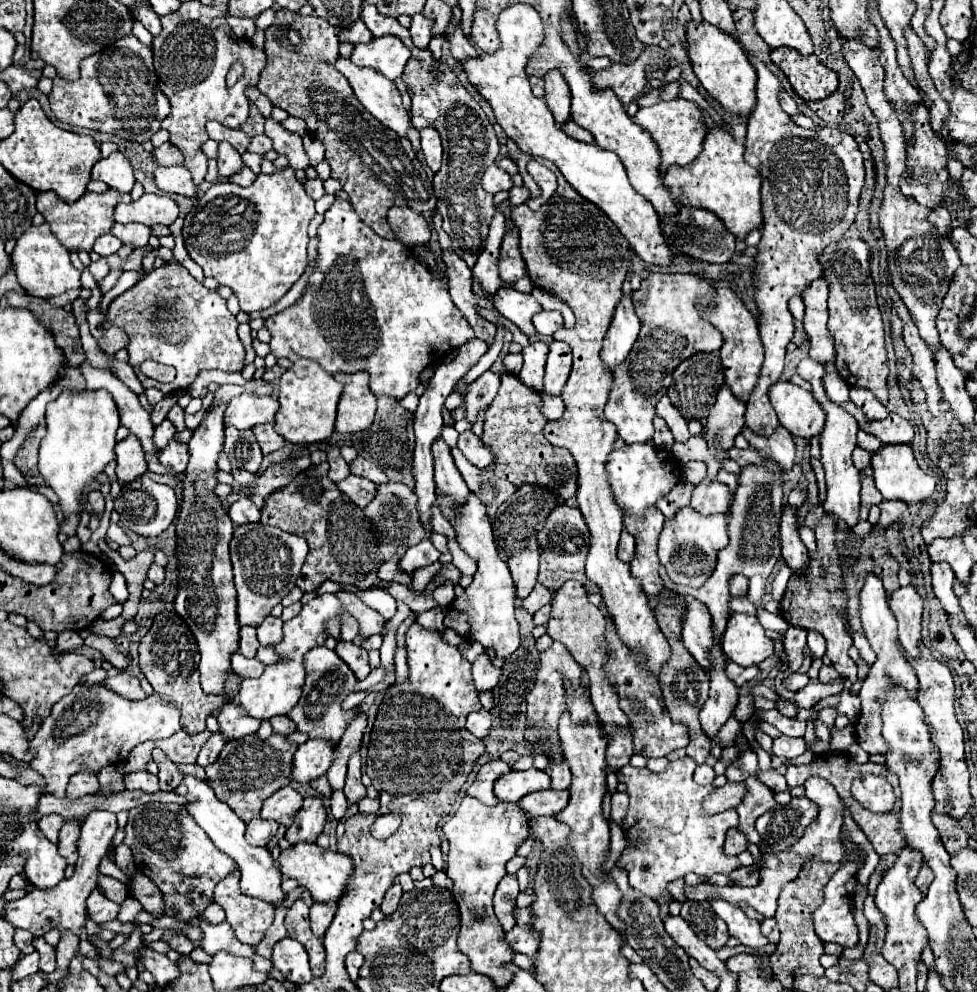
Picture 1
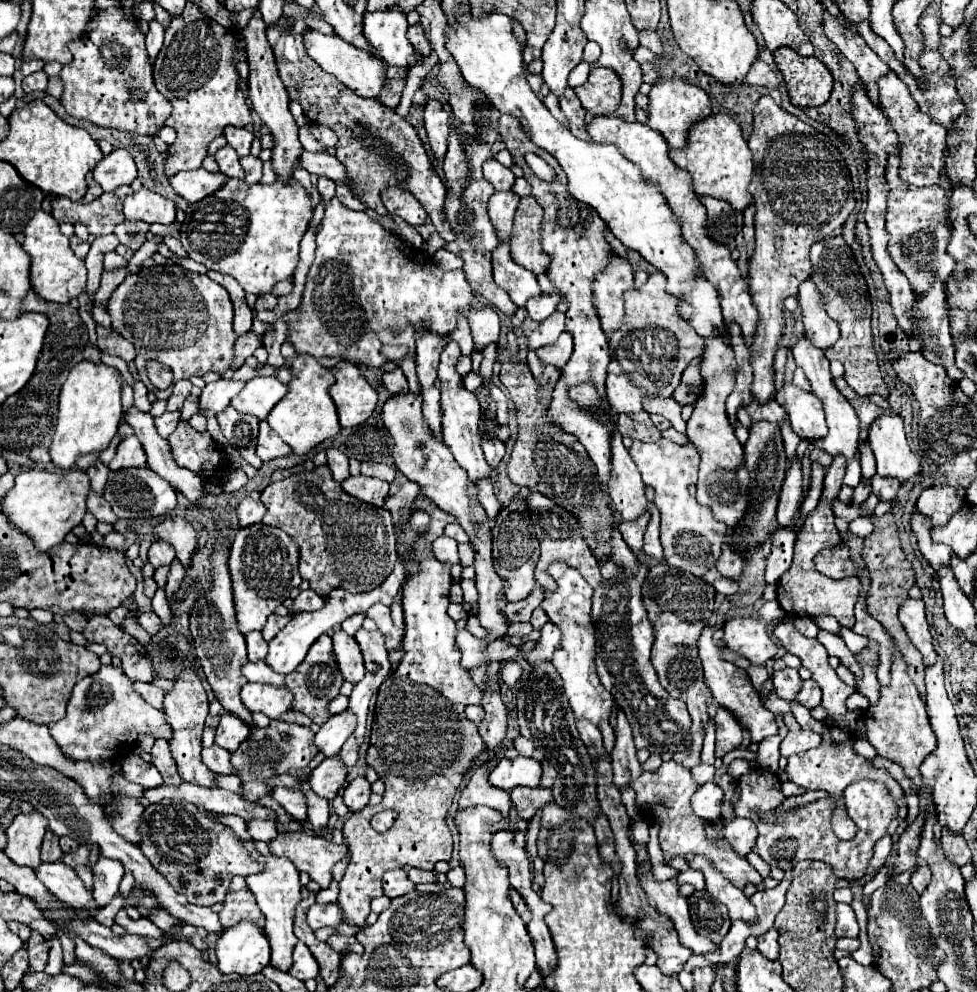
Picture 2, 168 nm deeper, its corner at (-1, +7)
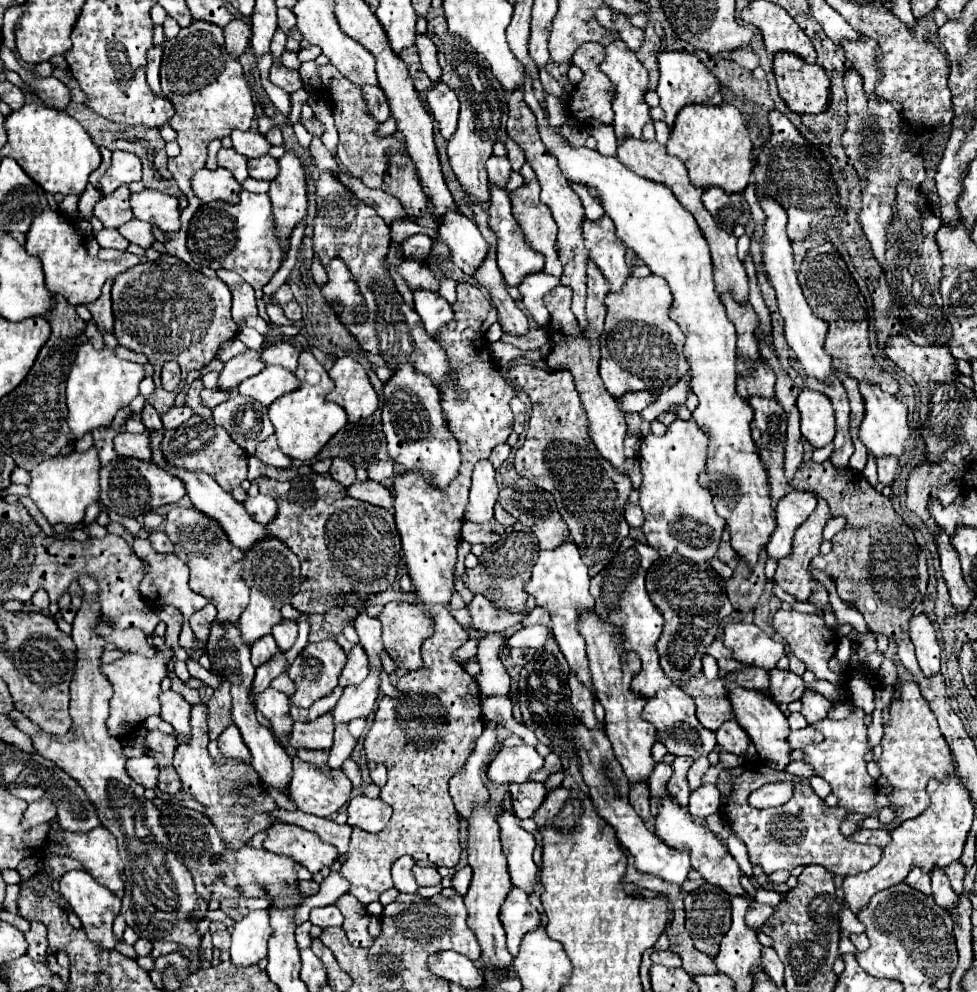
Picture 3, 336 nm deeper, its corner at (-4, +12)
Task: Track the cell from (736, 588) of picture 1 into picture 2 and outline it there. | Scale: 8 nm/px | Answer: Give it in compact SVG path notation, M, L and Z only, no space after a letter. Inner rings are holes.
M729 543L723 545L723 553L717 561L717 571L727 579L737 579L743 571L743 559L733 549L729 549Z

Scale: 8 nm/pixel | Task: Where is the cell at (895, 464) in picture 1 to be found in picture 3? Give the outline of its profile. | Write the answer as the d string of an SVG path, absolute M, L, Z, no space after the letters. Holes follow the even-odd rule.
M860 382L860 392L862 392L864 404L866 404L866 414L860 424L860 440L876 458L884 458L884 456L900 458L910 446L908 444L910 430L908 430L908 422L906 422L906 414L908 414L906 406L870 382Z

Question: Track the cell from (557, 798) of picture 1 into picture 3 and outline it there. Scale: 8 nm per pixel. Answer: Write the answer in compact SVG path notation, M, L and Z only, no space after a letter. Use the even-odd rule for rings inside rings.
M522 782L522 784L510 784L510 796L512 796L512 806L514 814L524 820L532 818L534 812L540 808L540 804L546 798L546 788L542 782Z

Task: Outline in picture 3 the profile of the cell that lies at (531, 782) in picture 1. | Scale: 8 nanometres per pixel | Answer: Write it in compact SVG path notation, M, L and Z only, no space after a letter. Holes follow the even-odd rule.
M532 746L502 748L488 766L488 778L498 784L528 782L530 774L544 766L544 758Z

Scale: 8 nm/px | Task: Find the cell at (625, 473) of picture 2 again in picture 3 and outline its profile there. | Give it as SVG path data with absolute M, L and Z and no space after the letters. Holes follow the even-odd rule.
M590 262L588 266L588 298L586 298L586 318L588 318L588 332L582 336L582 328L578 326L576 316L570 310L570 300L572 292L568 286L558 286L546 296L546 304L550 308L550 328L548 328L548 338L552 344L556 344L556 352L548 356L546 366L548 368L566 368L576 382L576 390L580 394L582 406L588 416L588 434L592 442L596 444L598 452L612 464L612 468L620 474L626 474L626 454L624 454L624 438L626 438L626 420L624 412L618 408L616 400L606 392L600 374L598 374L598 362L600 362L600 336L604 332L604 318L606 318L606 304L604 298L608 294L608 284L602 276L602 272Z

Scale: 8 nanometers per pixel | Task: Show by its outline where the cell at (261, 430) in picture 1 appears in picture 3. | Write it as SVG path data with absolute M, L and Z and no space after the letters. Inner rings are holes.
M272 434L270 438L266 438L264 442L258 444L254 456L256 456L258 460L262 460L264 464L270 464L270 466L276 466L276 468L288 468L288 466L292 464L290 456L286 456L286 454L278 448L274 434Z

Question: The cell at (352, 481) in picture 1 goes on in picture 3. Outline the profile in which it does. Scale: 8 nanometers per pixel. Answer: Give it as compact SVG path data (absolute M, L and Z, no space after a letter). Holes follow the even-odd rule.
M356 480L352 486L348 486L348 496L374 504L374 506L382 506L386 510L394 506L394 498L390 490L382 482L376 482L376 480L364 480L364 482Z

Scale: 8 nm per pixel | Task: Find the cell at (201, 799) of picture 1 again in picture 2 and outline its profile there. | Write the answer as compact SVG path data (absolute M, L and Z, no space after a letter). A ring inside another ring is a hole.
M243 841L243 847L251 853L251 857L255 857L257 861L265 863L265 871L259 875L249 875L245 877L249 889L253 891L257 905L261 907L263 915L267 917L265 923L265 935L271 943L271 967L279 969L279 971L289 971L293 967L293 945L299 941L293 933L293 917L295 917L295 907L301 901L301 883L299 883L299 871L297 867L287 861L287 857L261 857L255 847L251 843Z

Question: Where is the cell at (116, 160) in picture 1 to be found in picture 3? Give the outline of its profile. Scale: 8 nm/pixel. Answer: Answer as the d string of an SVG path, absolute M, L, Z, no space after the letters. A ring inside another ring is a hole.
M114 150L112 152L112 166L108 172L100 178L100 186L104 194L112 194L118 186L130 184L142 178L142 164L140 158L132 152Z

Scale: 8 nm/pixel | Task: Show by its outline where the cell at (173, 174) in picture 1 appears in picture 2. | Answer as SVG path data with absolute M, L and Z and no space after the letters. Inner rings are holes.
M199 167L193 171L177 173L175 177L171 177L171 185L189 203L197 203L203 197L207 197L209 193L215 193L217 189L221 189L221 185L225 185L225 179L227 177L219 171L211 173L203 167Z

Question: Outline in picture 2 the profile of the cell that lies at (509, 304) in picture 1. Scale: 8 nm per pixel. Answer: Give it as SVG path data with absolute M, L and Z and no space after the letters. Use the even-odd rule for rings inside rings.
M503 241L493 249L493 277L495 283L509 293L517 307L525 307L527 299L541 295L535 273L529 273L511 259L509 241Z

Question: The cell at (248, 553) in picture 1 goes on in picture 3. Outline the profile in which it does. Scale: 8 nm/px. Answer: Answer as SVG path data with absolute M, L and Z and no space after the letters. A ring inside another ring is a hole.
M266 536L252 544L252 548L244 550L240 560L242 578L250 586L250 604L240 616L240 632L246 644L256 642L260 636L270 634L272 626L282 620L280 608L292 602L292 596L300 590L300 560L298 556L276 536Z

